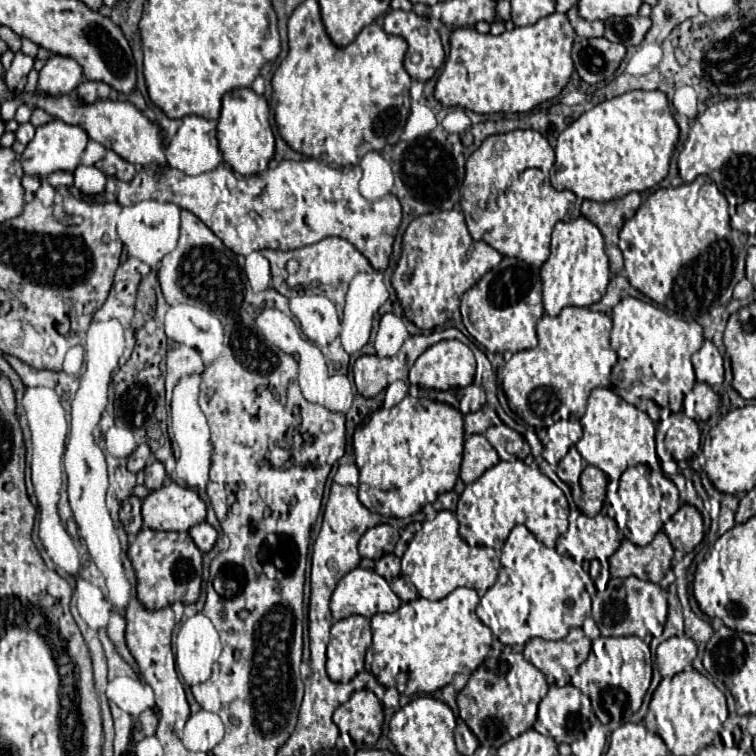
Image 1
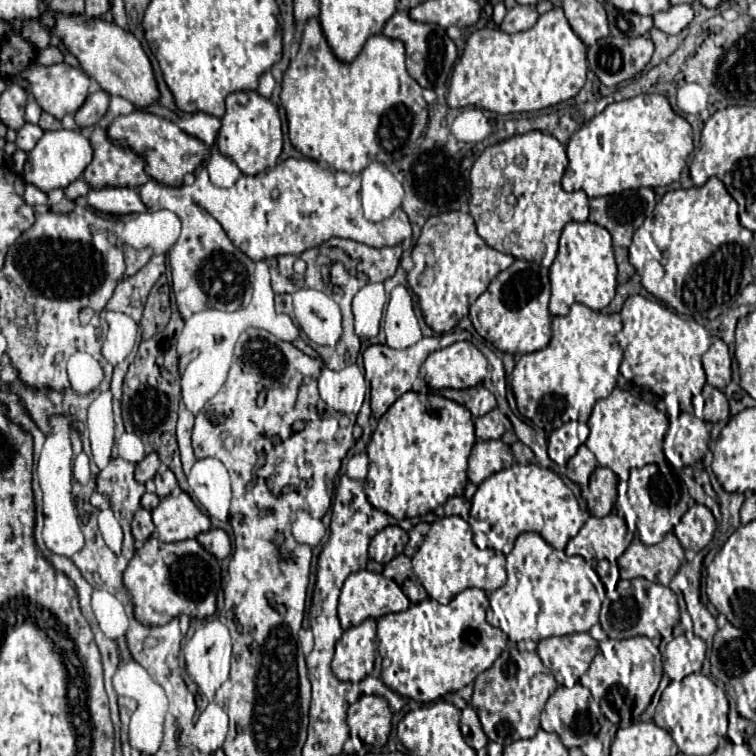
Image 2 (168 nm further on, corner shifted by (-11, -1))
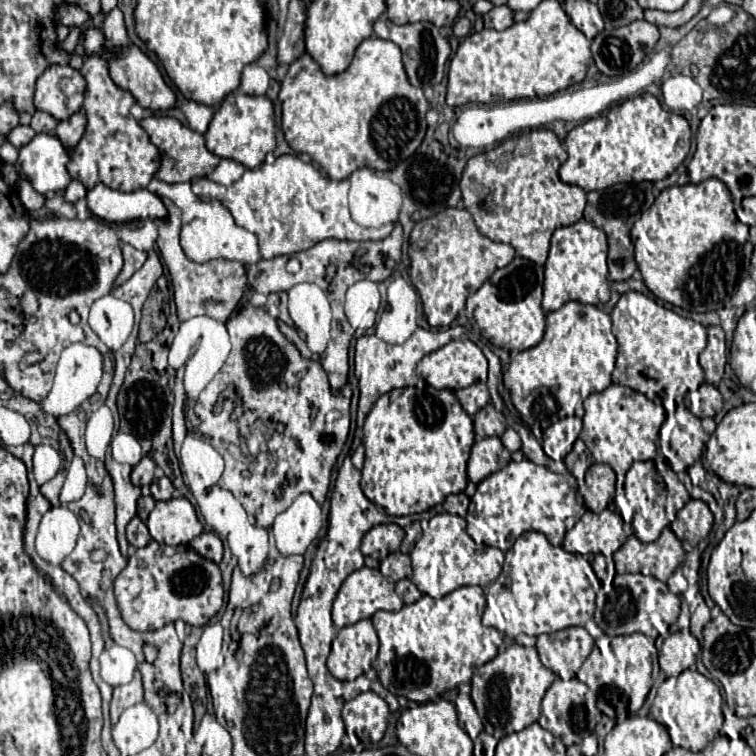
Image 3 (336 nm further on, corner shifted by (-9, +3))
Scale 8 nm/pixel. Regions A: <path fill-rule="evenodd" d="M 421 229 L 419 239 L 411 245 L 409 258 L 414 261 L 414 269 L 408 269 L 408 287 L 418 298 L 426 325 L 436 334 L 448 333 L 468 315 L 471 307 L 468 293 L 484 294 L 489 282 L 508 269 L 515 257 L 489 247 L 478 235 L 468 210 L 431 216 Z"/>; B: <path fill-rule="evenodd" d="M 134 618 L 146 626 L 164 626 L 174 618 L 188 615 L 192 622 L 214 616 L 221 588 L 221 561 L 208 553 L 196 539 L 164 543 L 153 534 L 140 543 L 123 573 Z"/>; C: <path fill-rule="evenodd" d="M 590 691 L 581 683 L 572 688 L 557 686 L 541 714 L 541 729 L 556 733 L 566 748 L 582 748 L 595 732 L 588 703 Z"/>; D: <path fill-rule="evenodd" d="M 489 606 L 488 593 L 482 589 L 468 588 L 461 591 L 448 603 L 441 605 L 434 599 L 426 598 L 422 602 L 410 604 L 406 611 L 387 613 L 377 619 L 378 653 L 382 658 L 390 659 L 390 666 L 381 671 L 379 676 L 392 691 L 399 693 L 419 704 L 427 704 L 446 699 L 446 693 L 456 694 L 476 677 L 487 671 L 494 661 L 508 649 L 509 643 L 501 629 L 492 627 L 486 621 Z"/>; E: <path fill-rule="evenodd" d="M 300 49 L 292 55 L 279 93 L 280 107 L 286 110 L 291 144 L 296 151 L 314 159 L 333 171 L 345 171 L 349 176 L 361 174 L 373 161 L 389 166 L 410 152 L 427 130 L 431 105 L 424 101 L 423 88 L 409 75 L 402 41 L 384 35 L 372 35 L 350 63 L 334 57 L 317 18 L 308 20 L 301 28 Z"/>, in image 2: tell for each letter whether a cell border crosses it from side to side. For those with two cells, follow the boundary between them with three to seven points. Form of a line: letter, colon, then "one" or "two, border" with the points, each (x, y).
A: one
B: one
C: one
D: one
E: one

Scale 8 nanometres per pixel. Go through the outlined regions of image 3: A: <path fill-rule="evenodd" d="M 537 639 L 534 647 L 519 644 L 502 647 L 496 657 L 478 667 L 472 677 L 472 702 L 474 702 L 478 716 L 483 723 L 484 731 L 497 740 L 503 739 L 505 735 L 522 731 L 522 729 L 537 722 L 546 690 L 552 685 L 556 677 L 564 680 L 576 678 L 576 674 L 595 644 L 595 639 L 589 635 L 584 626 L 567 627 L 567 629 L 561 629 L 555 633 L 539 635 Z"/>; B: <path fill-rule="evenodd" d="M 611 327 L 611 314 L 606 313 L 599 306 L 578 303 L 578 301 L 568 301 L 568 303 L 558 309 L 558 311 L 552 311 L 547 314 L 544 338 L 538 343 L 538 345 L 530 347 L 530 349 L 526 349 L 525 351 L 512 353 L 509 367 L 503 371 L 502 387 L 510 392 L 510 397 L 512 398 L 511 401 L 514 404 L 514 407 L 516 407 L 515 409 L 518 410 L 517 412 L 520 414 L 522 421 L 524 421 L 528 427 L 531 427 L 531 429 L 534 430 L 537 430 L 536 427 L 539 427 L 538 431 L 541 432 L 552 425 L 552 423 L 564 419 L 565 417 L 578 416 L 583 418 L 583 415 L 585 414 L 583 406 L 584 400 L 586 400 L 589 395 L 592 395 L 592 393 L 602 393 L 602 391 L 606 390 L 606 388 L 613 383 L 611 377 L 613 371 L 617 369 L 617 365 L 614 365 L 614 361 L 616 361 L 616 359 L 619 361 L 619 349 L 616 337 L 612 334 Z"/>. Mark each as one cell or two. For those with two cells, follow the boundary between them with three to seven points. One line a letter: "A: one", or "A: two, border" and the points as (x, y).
A: two, border (535, 645), (539, 660), (556, 676)
B: one

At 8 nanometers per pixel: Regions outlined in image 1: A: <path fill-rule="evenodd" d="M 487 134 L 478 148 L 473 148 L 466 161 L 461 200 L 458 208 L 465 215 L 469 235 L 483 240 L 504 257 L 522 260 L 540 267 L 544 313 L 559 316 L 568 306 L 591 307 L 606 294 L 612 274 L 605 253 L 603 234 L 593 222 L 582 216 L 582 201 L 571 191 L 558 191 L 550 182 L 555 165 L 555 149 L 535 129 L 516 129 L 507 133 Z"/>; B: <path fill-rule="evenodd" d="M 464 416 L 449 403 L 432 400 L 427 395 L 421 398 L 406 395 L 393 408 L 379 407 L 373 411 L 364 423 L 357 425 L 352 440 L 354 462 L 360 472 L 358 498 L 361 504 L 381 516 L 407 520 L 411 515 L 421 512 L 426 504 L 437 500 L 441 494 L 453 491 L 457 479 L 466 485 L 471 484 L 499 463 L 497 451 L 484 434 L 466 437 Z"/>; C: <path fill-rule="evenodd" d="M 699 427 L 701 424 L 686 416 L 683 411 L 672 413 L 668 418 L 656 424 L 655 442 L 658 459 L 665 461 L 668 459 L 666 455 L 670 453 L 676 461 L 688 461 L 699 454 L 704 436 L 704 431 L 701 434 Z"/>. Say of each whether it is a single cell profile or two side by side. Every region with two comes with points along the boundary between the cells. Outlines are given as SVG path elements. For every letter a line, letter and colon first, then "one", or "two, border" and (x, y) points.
A: two, border (581, 215), (569, 220), (560, 220), (552, 228), (549, 254), (541, 267)
B: two, border (466, 437), (458, 468), (459, 478)
C: one

